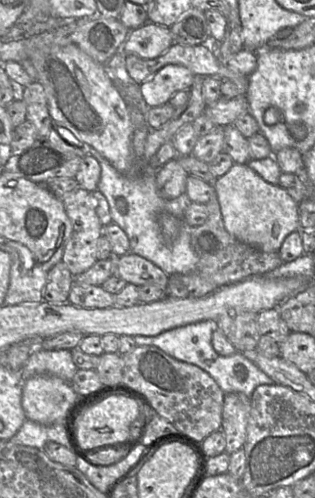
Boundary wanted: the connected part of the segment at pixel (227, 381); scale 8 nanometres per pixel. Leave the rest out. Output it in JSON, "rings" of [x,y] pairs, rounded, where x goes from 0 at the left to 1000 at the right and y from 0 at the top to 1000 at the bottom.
{"rings":[[[648,643],[530,663],[495,675],[425,675],[425,683],[435,695],[492,695],[562,723],[635,737],[686,765],[714,791],[771,789],[797,795],[822,773],[870,769],[851,753],[775,717],[768,709],[746,707],[733,715],[689,711],[670,687],[683,661],[689,661],[683,645]]]}

